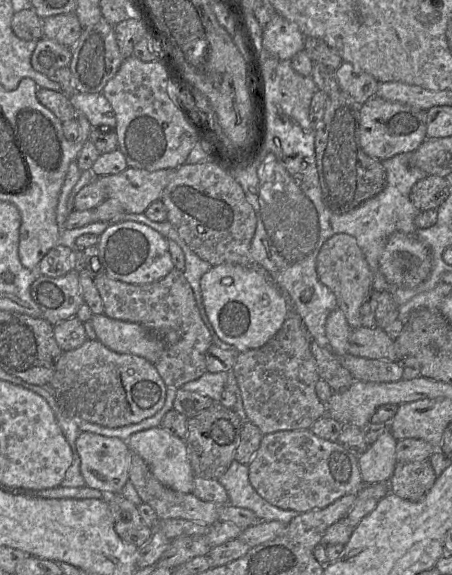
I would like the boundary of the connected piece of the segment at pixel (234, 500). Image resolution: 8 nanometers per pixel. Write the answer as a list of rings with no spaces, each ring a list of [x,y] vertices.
[[[235,459],[218,481],[227,491],[228,504],[253,511],[259,521],[279,521],[287,525],[300,514],[276,507],[263,499],[250,484],[248,465]]]

